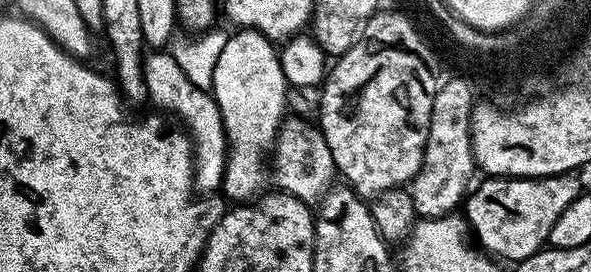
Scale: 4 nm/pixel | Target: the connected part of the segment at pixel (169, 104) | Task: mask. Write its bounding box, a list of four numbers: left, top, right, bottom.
[144,49,227,192]

